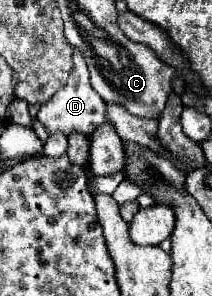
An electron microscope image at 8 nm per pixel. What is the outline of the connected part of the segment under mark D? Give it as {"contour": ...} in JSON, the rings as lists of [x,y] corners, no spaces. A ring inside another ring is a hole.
{"contour":[[[74,48],[72,54],[72,62],[74,62],[74,70],[70,72],[70,78],[66,82],[66,86],[62,86],[62,90],[58,90],[50,102],[46,102],[40,112],[38,112],[38,120],[48,128],[50,134],[62,130],[64,134],[70,134],[72,130],[78,130],[86,136],[90,136],[102,122],[106,122],[104,110],[106,110],[106,102],[100,98],[100,94],[90,86],[90,74],[88,74],[88,66],[86,60],[82,58],[82,52],[78,48]]]}

